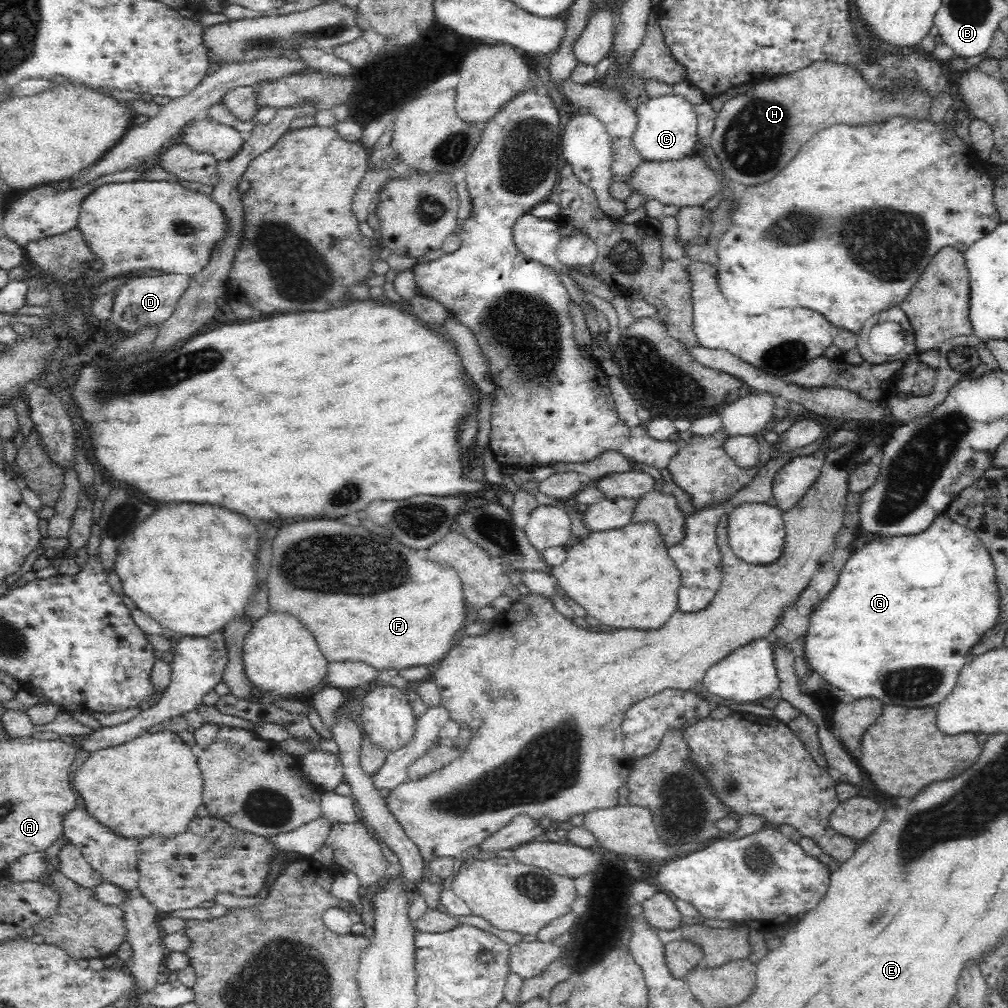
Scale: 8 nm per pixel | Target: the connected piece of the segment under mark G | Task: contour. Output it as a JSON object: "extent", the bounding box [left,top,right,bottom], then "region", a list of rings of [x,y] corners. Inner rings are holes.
{"extent":[804,513,1000,708],"region":[[[942,513],[930,528],[922,532],[920,536],[896,536],[896,538],[882,538],[874,540],[870,544],[856,545],[849,556],[847,564],[843,567],[839,576],[838,584],[834,591],[826,597],[826,600],[814,608],[814,613],[808,617],[810,624],[804,637],[804,658],[812,670],[824,678],[831,686],[852,695],[858,699],[860,696],[880,696],[884,704],[900,704],[908,708],[924,708],[942,702],[952,688],[958,682],[958,674],[962,666],[970,660],[970,652],[974,650],[988,630],[997,625],[1000,617],[999,589],[997,588],[997,577],[991,555],[985,544],[969,528],[956,524],[948,515]]]}

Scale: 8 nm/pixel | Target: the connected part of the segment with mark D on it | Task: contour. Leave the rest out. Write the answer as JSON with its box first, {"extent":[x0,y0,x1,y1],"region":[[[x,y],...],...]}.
{"extent":[108,273,189,333],"region":[[[172,273],[132,278],[113,290],[112,314],[108,320],[112,320],[122,333],[134,332],[147,324],[160,325],[173,313],[189,282],[187,275]]]}

